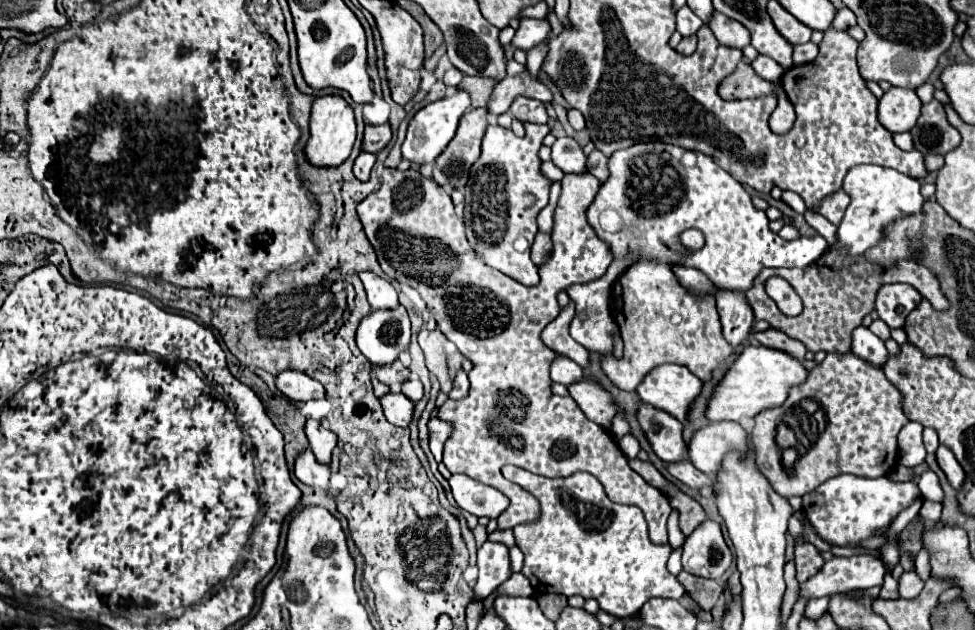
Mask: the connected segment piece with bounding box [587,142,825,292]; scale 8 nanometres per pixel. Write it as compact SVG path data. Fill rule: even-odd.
M661 142L655 144L635 144L625 150L613 152L609 158L609 180L599 186L595 200L587 208L587 220L595 234L609 246L613 258L633 258L635 262L667 262L671 266L691 266L701 270L717 288L731 292L747 292L753 286L757 274L767 266L791 266L807 268L825 252L825 238L797 238L783 240L769 228L769 218L763 210L757 210L745 188L723 168L715 164L713 158L686 151L673 146L673 152ZM687 228L697 228L705 236L705 246L697 252L689 252L679 236Z

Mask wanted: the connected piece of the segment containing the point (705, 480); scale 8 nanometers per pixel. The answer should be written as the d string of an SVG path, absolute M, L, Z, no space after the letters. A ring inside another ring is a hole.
M689 460L687 462L675 462L675 464L667 464L667 470L671 472L671 476L675 476L677 480L681 480L683 484L687 484L693 490L699 490L703 486L713 486L715 480L701 474Z

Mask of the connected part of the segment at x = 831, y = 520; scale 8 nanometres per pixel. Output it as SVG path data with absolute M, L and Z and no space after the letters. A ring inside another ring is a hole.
M841 474L835 478L829 478L821 486L817 486L813 492L803 496L803 512L807 520L815 526L817 534L826 542L847 548L859 548L863 540L873 538L877 530L889 530L895 518L915 502L915 498L921 498L921 492L917 488L915 480L909 482L895 482L891 478L857 478L849 474Z

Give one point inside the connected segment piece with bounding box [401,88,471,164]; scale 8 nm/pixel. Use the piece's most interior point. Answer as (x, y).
(432, 128)

